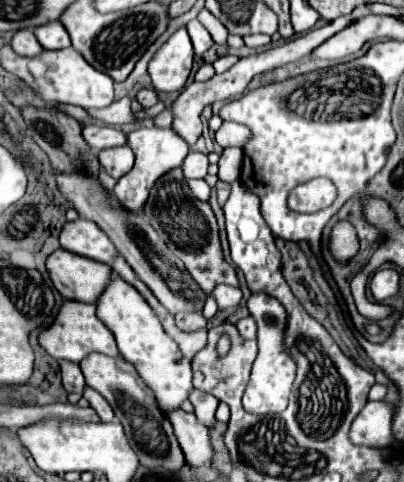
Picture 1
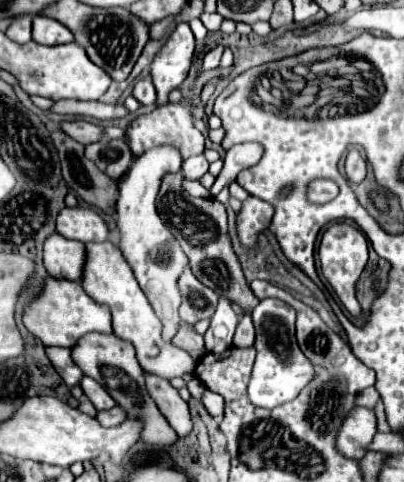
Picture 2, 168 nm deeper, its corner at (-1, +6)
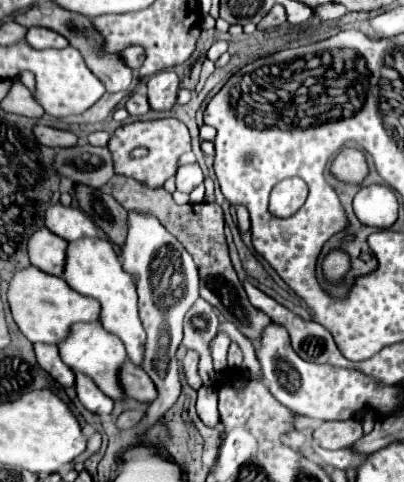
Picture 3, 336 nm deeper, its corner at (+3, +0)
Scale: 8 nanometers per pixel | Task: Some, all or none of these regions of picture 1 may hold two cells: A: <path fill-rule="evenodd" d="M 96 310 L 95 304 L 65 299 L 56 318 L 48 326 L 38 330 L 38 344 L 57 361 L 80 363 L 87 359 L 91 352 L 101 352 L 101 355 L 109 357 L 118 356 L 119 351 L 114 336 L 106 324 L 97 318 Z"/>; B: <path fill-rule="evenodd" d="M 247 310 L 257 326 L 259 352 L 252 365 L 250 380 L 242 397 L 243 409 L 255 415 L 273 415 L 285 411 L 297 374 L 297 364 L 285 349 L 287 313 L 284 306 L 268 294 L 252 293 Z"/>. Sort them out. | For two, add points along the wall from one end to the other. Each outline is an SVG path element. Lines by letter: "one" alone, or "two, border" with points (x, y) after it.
A: one
B: one

